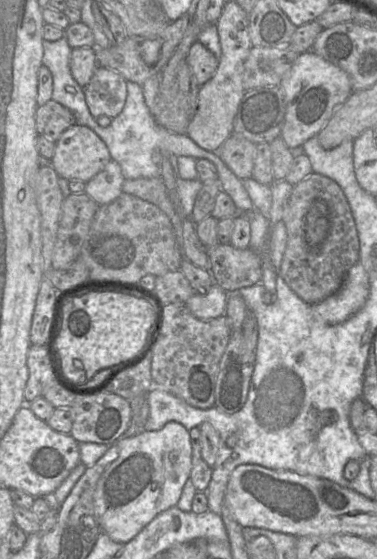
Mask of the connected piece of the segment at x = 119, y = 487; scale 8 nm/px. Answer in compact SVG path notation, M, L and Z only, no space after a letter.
M170 421L157 431L140 434L119 441L119 456L102 473L94 493L95 516L100 532L105 532L117 543L132 540L156 515L177 506L192 468L192 446L189 430L182 424Z

